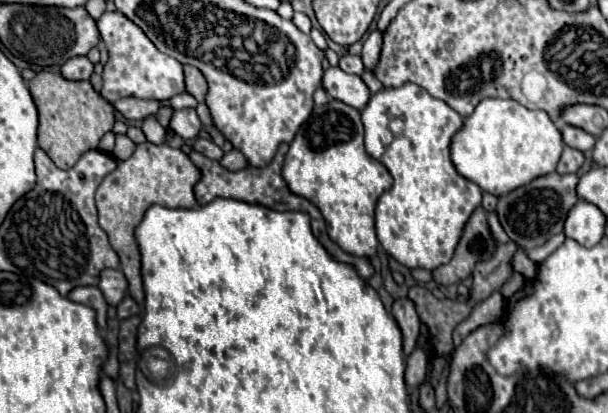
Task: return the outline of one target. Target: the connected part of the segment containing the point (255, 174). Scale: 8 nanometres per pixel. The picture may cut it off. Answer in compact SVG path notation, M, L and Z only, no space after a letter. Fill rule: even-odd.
M283 143L283 145L279 147L275 159L273 159L267 167L263 167L263 169L257 169L257 167L245 167L245 169L235 171L235 173L223 169L223 167L219 165L219 161L213 161L213 159L205 157L203 153L199 153L199 151L193 149L193 151L189 153L189 159L191 159L191 161L195 163L195 167L199 167L199 171L201 171L201 179L199 179L199 183L195 185L195 199L197 199L197 203L199 203L199 205L205 205L205 203L209 203L209 201L213 201L215 197L225 197L225 199L237 199L237 201L245 201L245 203L257 203L257 205L263 205L263 207L269 207L269 209L275 209L275 211L287 211L287 209L289 209L289 211L305 211L305 213L311 217L313 235L315 235L317 241L325 247L325 251L327 251L335 261L353 265L355 271L357 271L363 279L369 279L369 277L373 275L373 267L371 267L369 259L353 257L353 255L341 251L341 249L327 237L325 221L323 221L323 215L319 213L319 209L317 209L315 205L311 205L307 199L289 193L287 183L285 183L285 179L283 179L283 175L281 175L283 157L285 157L287 149L289 149L289 145Z

